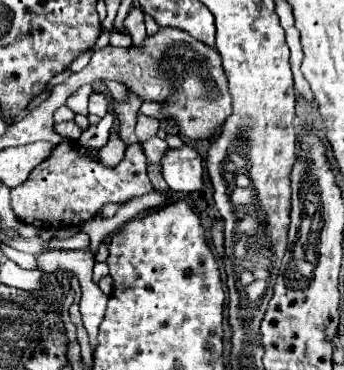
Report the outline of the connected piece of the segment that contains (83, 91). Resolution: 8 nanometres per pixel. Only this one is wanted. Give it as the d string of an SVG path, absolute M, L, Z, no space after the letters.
M82 85L78 91L74 91L68 99L66 99L66 107L70 107L74 113L78 115L86 115L88 113L88 97L92 93L90 85Z

